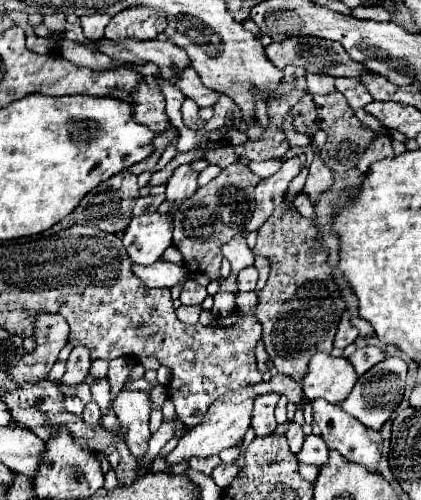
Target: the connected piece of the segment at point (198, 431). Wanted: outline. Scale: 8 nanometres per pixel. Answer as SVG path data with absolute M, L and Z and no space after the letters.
M277 373L269 383L257 383L257 385L249 385L245 389L239 389L239 391L233 391L229 395L223 395L221 399L217 399L217 403L213 403L213 407L209 407L205 419L189 429L187 435L183 435L177 443L177 447L167 455L167 463L169 465L175 465L179 461L187 461L189 457L209 457L209 455L219 455L223 449L229 449L233 445L237 445L245 431L249 429L251 425L251 417L253 417L253 401L257 395L263 395L263 393L275 393L279 389L285 389L285 395L289 397L291 403L299 405L305 401L303 397L303 391L301 391L301 383L293 381L289 375L283 375L283 373Z

